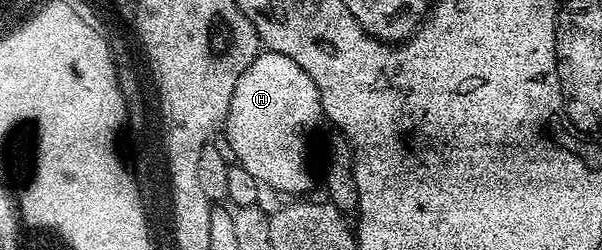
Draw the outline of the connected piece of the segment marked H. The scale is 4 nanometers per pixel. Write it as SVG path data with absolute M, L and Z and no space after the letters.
M265 50L256 56L238 78L225 121L225 140L238 165L248 170L260 185L289 194L299 194L307 191L313 182L307 166L305 130L321 115L320 92L314 85L313 78L291 58Z

